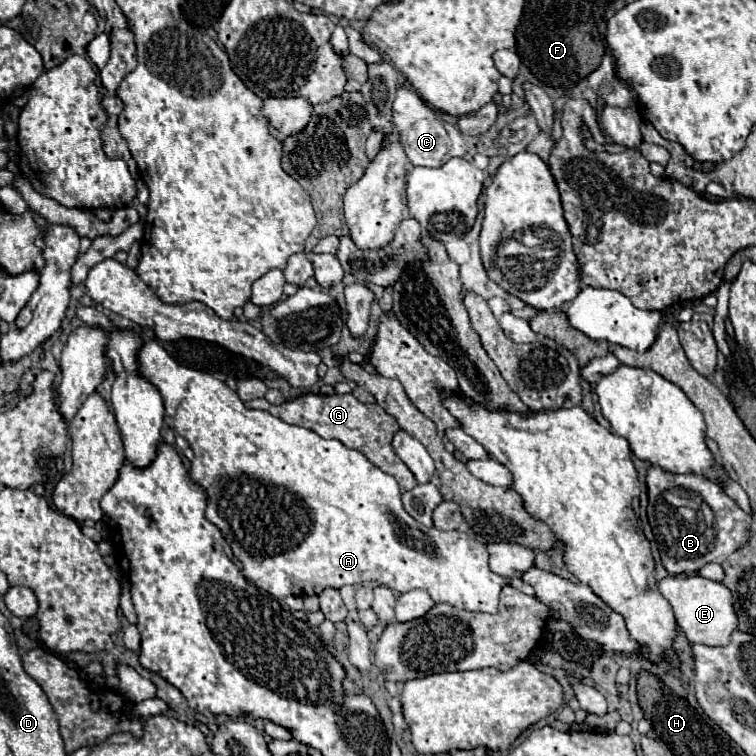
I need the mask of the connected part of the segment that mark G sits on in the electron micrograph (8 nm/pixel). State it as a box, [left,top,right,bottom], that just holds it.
[246,393,417,491]

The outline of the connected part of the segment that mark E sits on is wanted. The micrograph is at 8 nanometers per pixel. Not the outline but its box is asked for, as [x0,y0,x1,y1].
[658,575,738,647]

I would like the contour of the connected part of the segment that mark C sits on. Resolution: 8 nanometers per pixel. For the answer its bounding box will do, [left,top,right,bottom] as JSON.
[392,87,468,167]

